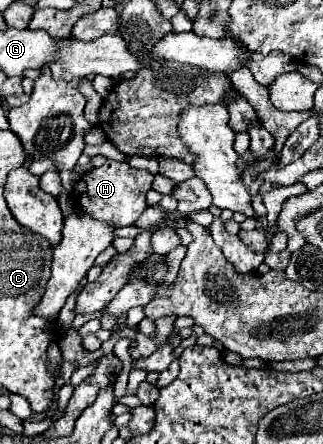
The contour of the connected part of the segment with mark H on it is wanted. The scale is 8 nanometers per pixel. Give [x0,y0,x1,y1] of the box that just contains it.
[76,161,152,227]

